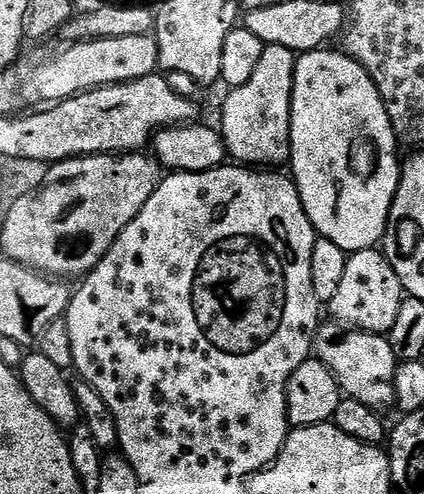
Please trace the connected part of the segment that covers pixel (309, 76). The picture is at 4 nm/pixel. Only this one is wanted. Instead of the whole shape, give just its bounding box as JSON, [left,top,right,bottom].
[290,47,402,255]

